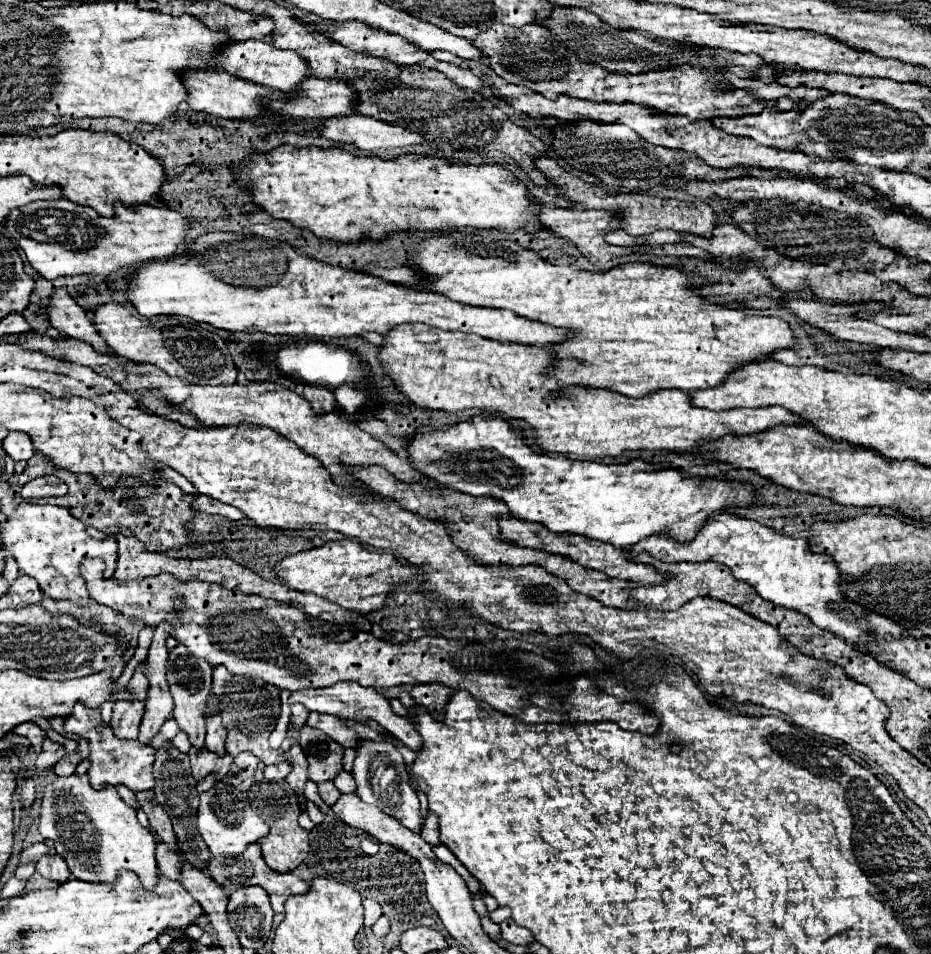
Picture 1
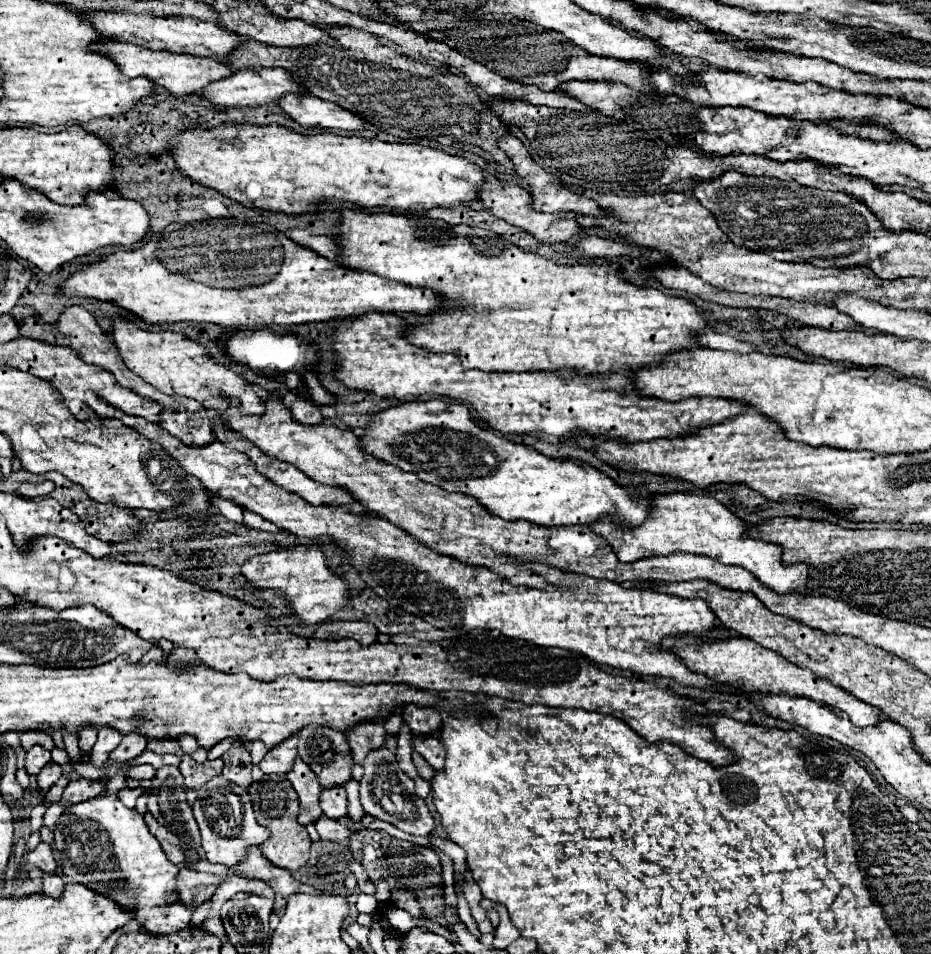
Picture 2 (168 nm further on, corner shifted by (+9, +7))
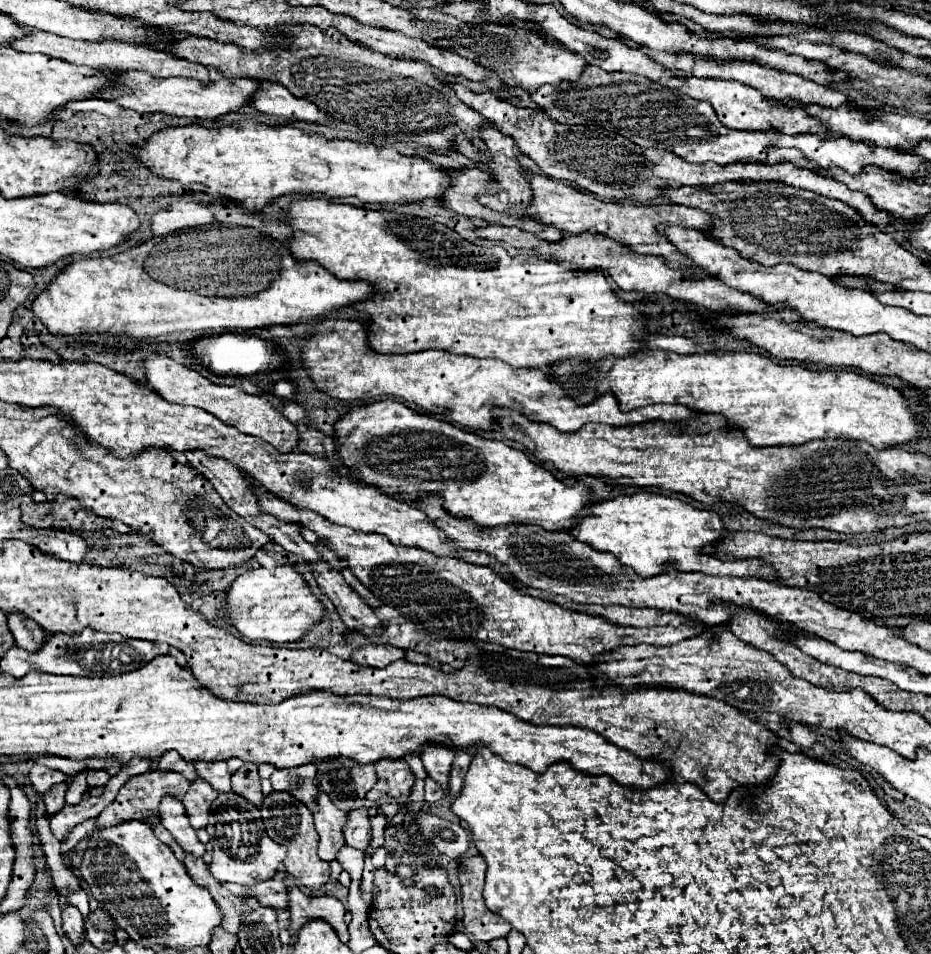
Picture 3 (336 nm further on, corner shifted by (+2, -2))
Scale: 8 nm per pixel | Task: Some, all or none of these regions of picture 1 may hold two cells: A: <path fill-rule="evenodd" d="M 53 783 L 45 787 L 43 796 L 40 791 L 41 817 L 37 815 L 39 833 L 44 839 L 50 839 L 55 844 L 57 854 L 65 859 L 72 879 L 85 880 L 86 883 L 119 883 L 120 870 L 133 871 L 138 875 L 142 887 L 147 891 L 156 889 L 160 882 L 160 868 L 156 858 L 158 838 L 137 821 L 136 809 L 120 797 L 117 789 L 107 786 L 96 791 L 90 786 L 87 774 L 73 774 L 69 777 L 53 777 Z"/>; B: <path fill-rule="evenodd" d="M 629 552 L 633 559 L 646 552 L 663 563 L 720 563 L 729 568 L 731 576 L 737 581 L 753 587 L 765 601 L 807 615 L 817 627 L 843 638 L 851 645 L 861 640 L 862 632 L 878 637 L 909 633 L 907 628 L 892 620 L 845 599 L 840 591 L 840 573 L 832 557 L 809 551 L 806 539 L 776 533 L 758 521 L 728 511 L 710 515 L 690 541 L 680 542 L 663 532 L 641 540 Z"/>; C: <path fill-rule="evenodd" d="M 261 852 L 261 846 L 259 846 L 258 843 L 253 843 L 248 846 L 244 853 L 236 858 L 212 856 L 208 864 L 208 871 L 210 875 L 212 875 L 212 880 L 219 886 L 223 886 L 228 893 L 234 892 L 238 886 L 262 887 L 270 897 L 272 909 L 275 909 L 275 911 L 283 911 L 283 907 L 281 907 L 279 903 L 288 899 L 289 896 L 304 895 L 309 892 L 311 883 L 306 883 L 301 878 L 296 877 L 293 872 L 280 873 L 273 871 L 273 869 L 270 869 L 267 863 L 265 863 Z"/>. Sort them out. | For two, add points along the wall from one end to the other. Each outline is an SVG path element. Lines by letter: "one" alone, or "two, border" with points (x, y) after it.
A: one
B: one
C: one

